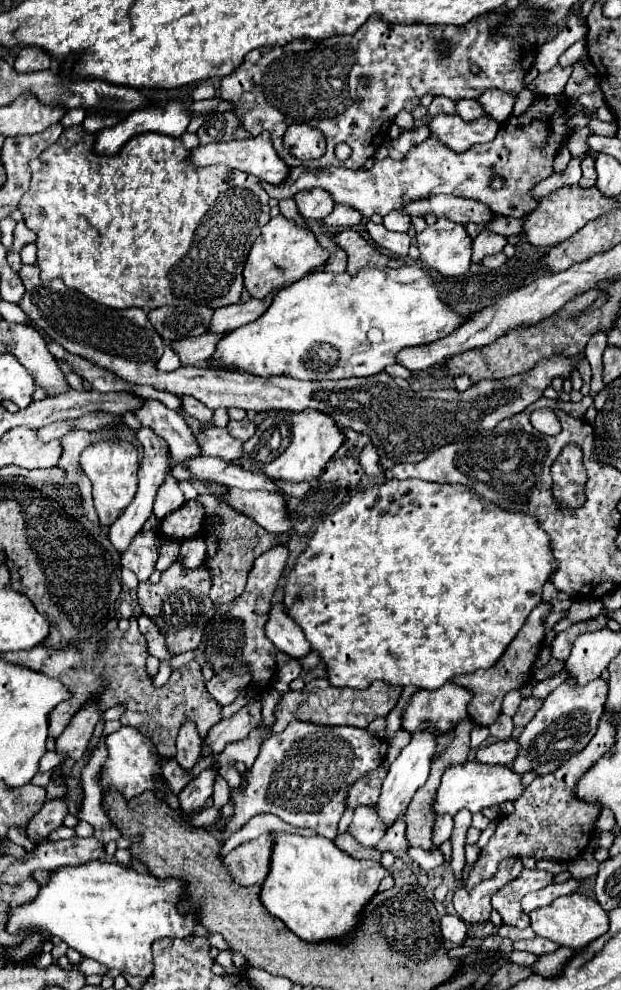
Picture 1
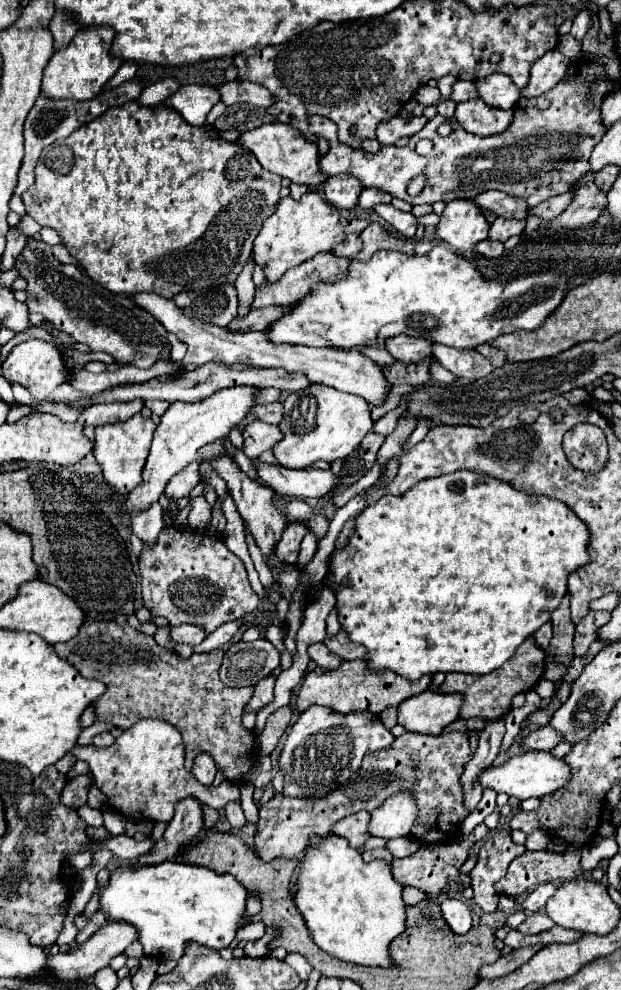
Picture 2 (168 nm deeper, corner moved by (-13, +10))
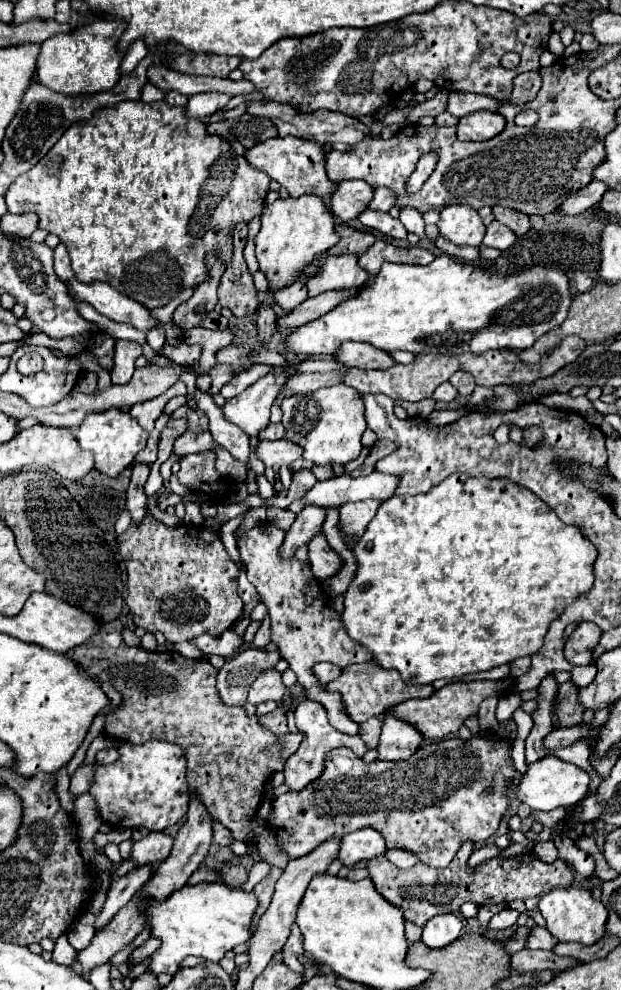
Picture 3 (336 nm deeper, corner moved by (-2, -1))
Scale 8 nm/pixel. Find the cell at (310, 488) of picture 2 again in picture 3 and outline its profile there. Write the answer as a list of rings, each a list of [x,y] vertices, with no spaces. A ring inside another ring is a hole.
[[[372,472],[368,476],[358,476],[358,478],[344,474],[340,478],[316,482],[316,486],[304,496],[304,502],[318,504],[322,508],[340,508],[342,504],[368,498],[384,502],[394,494],[398,482],[400,482],[398,476],[382,472]]]

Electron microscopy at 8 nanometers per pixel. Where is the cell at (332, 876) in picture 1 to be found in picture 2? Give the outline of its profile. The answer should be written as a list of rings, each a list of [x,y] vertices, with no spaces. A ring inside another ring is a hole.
[[[329,833],[327,837],[311,837],[303,859],[299,859],[293,903],[301,911],[313,941],[323,951],[331,953],[337,959],[353,961],[357,965],[391,965],[387,953],[389,943],[405,931],[405,903],[401,899],[401,891],[403,887],[393,881],[387,861],[375,859],[365,863],[361,853],[347,845],[345,837],[335,837],[333,833]]]

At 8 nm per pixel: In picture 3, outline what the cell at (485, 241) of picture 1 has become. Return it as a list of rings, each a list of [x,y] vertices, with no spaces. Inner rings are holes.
[[[496,220],[488,226],[488,230],[484,234],[484,244],[492,246],[496,250],[510,248],[514,244],[514,240],[516,240],[516,234],[512,230],[508,230],[504,224],[496,222]]]

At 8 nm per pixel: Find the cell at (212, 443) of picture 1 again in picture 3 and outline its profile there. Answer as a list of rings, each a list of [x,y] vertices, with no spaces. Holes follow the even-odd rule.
[[[262,440],[256,452],[258,452],[260,460],[270,468],[290,466],[294,460],[298,460],[302,456],[300,446],[292,444],[290,440],[276,440],[276,442]]]

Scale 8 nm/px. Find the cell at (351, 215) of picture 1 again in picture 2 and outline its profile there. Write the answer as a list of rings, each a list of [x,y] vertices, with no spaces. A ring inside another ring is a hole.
[[[363,189],[359,195],[359,207],[361,209],[373,209],[377,203],[391,203],[391,195],[379,189]]]

